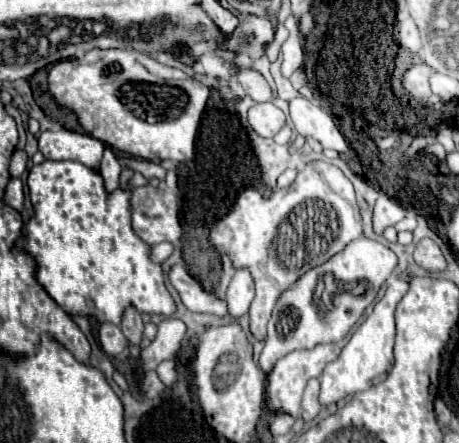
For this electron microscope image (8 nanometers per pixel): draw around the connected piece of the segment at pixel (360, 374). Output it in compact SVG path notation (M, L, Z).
M393 280L389 284L385 296L375 304L373 312L353 332L351 340L341 350L339 358L333 360L333 362L329 362L325 366L325 370L319 376L319 382L321 382L319 402L323 406L339 402L339 400L343 400L347 396L353 396L359 390L369 388L375 382L375 378L385 376L387 370L391 370L391 366L393 366L393 344L395 344L395 320L393 320L393 312L395 312L395 306L399 304L399 300L405 296L407 290L409 290L409 284L405 280Z

